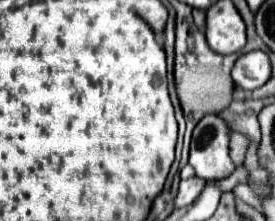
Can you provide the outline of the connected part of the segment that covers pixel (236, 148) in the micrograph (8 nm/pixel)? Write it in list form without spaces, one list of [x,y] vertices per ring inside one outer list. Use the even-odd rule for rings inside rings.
[[[232,132],[232,140],[230,140],[230,158],[232,160],[244,160],[248,150],[248,138],[240,132]]]

